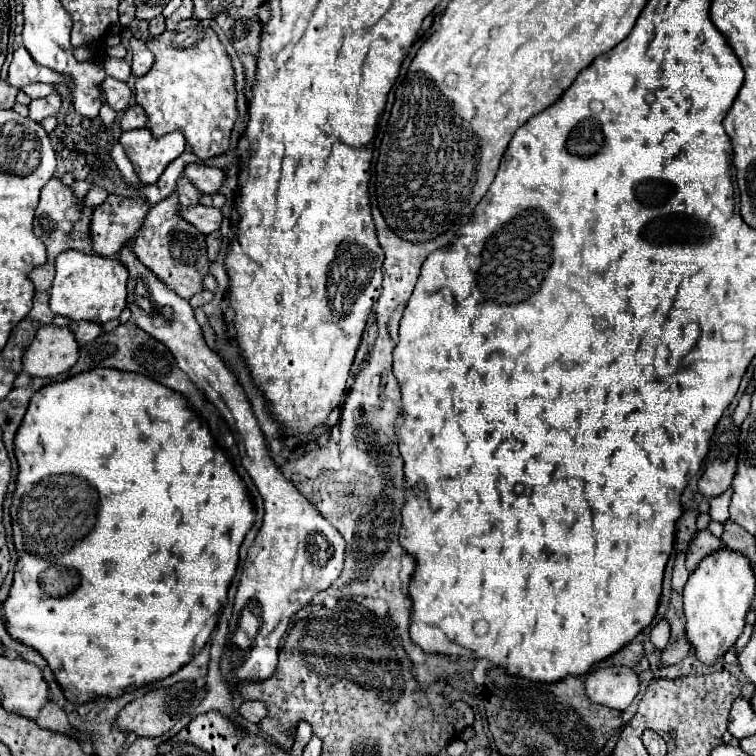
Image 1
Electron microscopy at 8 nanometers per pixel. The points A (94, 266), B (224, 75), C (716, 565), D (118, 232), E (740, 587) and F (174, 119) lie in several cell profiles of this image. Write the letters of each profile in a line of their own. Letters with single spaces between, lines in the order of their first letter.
A
B F
C E
D

